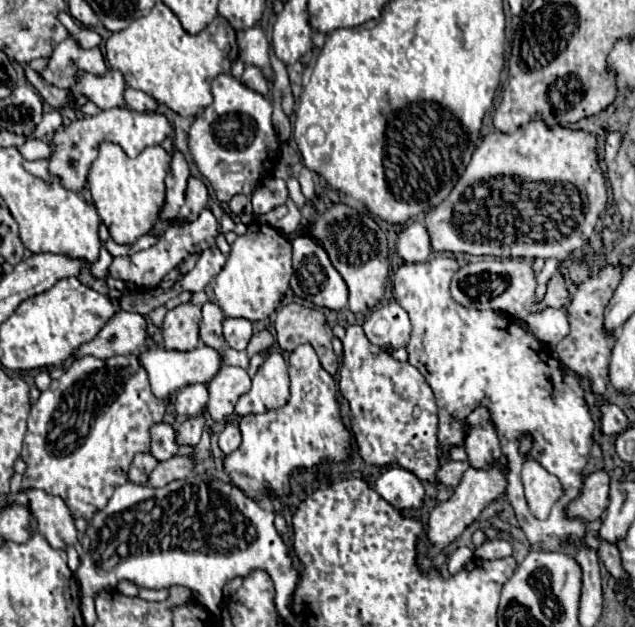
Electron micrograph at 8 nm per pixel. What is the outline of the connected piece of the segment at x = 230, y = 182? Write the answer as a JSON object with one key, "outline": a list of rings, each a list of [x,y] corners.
{"outline":[[[219,75],[211,85],[211,93],[213,103],[189,129],[189,151],[193,161],[211,181],[219,201],[231,201],[237,193],[253,195],[263,179],[273,173],[279,157],[279,139],[271,123],[273,105],[233,75]]]}

